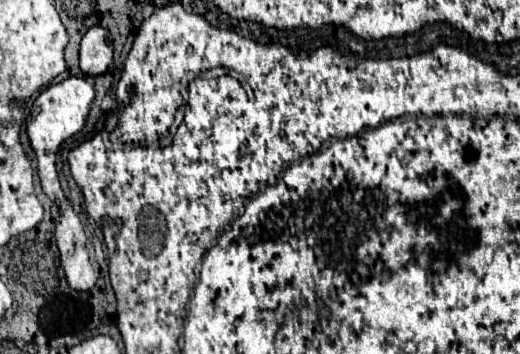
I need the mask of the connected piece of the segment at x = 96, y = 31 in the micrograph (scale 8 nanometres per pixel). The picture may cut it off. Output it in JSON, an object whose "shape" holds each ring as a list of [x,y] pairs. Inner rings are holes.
{"shape":[[[92,27],[86,31],[80,43],[80,69],[90,75],[104,75],[112,63],[112,47],[108,45],[108,31],[104,27]]]}

